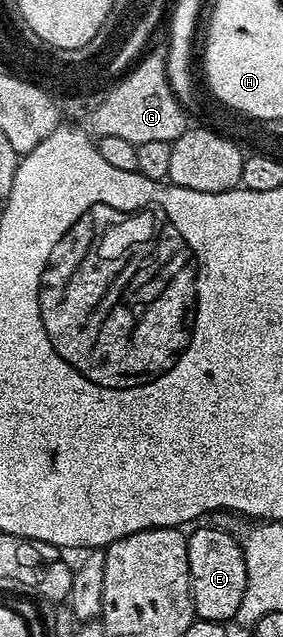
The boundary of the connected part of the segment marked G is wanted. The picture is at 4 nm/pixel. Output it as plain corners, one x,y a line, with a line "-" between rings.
147,50
118,79
113,85
113,95
103,103
102,107
97,108
96,113
92,113
88,118
90,124
89,130
98,137
121,137
124,141
132,141
136,145
144,141
164,141
165,143
173,143
175,139
180,138
188,129
186,123
187,108
178,103
176,96
173,95
172,89
169,87
168,73
165,67
165,50
158,51

